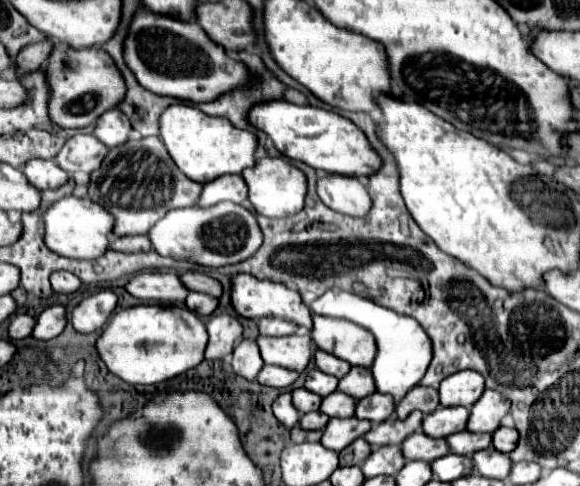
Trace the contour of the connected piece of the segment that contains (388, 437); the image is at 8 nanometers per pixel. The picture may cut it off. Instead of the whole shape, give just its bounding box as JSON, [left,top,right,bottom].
[364,411,422,447]

